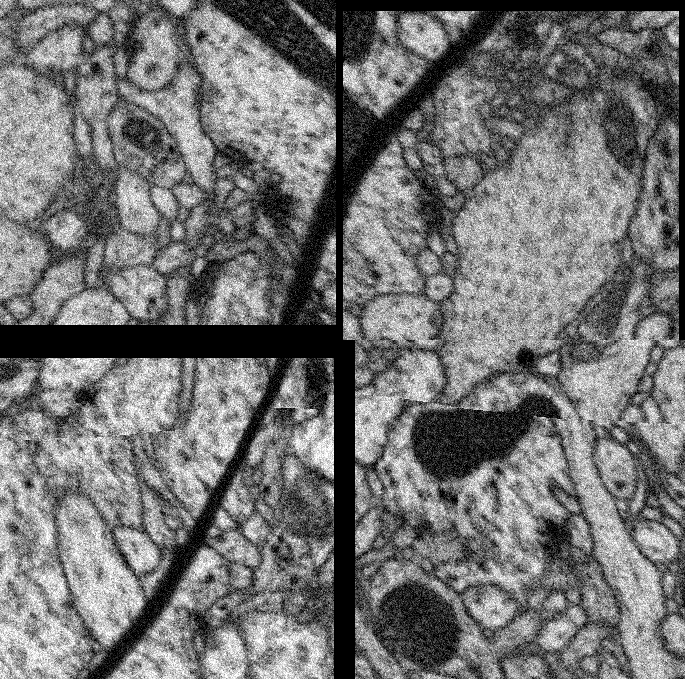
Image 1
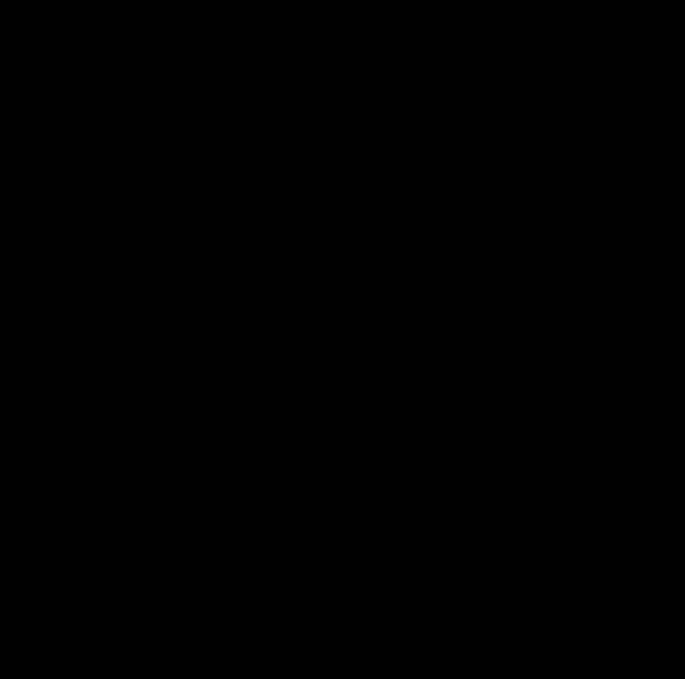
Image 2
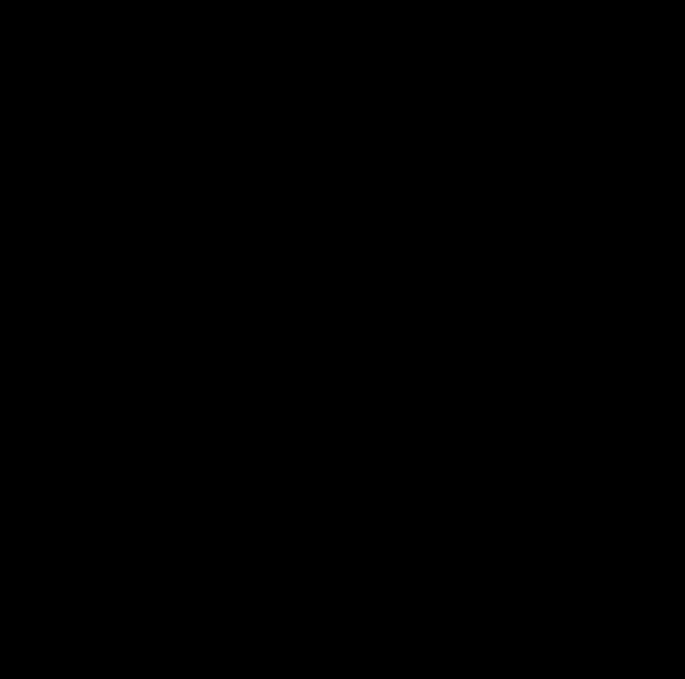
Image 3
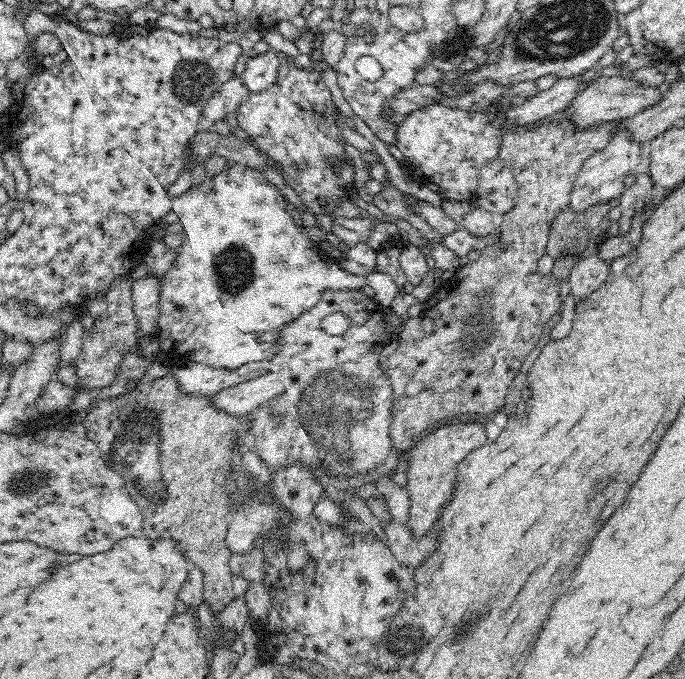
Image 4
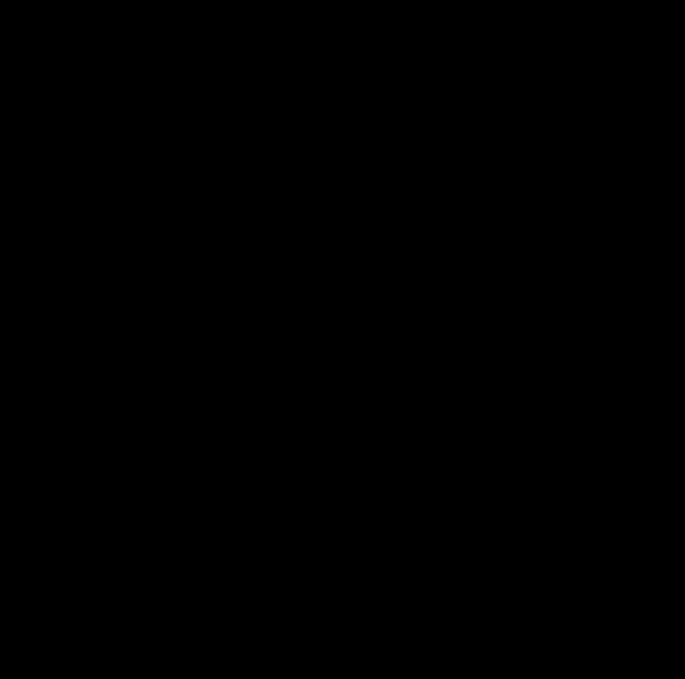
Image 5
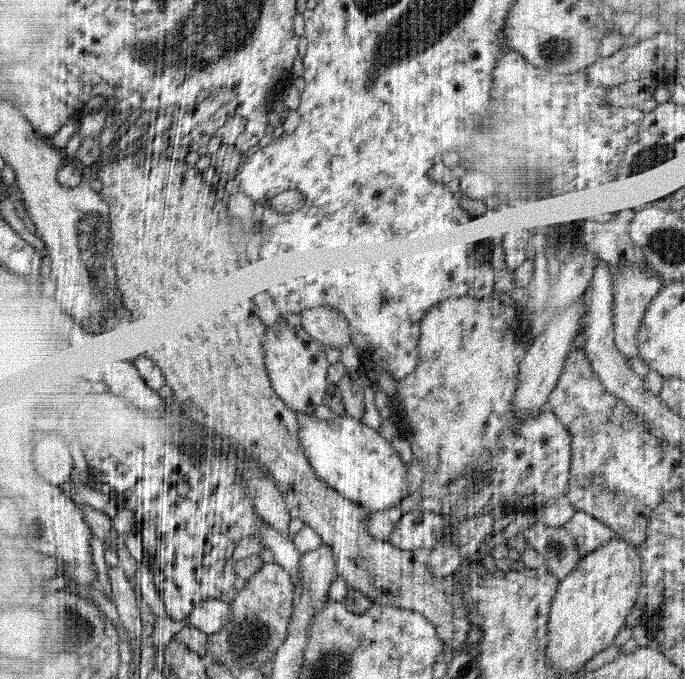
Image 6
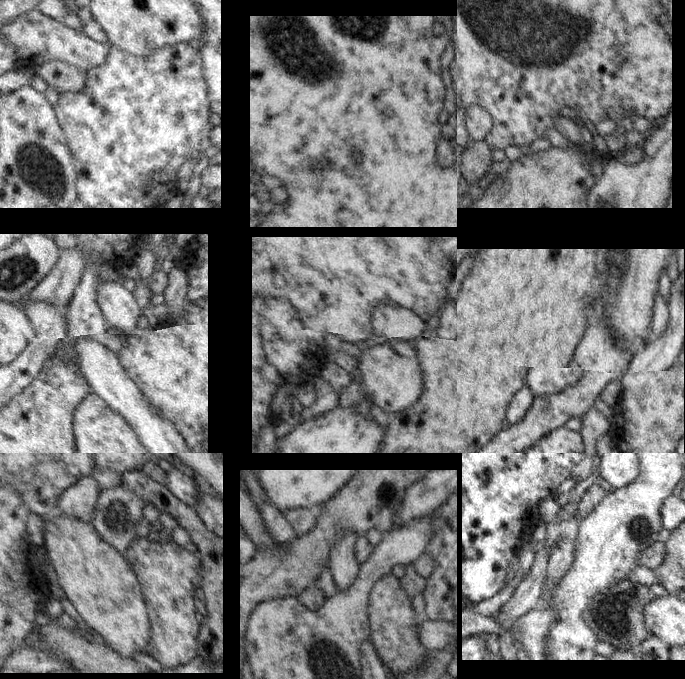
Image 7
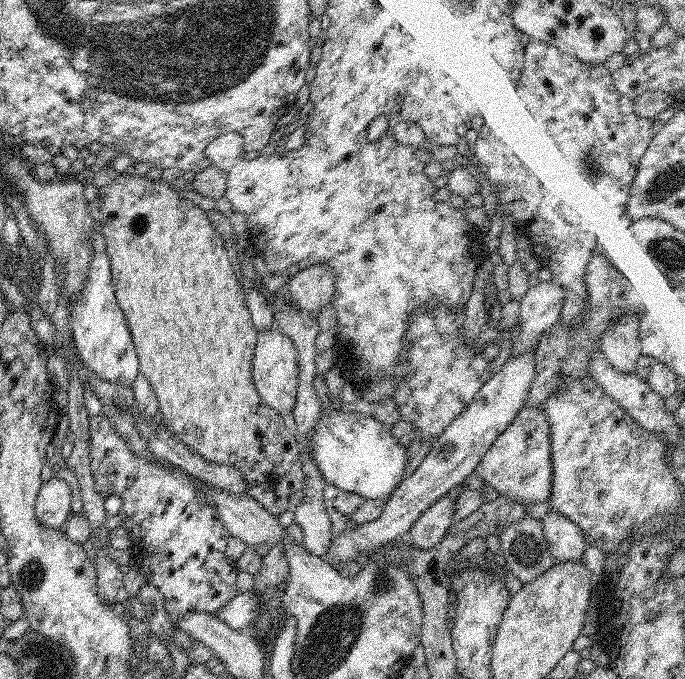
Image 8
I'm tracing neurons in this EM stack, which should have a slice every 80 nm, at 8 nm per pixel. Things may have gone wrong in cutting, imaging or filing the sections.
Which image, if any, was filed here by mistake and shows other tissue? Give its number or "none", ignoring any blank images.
4

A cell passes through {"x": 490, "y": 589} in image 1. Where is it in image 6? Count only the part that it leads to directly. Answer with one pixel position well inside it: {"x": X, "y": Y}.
{"x": 209, "y": 617}

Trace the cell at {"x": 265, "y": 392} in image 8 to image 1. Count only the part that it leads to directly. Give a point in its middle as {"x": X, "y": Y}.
{"x": 397, "y": 327}

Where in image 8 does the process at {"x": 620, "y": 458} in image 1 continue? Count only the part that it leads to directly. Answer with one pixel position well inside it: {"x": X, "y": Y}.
{"x": 54, "y": 507}

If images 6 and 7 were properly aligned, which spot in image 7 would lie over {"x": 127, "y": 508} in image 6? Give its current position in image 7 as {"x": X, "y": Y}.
{"x": 547, "y": 501}

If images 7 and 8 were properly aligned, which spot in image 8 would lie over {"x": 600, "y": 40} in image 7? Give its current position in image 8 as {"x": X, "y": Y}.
{"x": 64, "y": 60}

